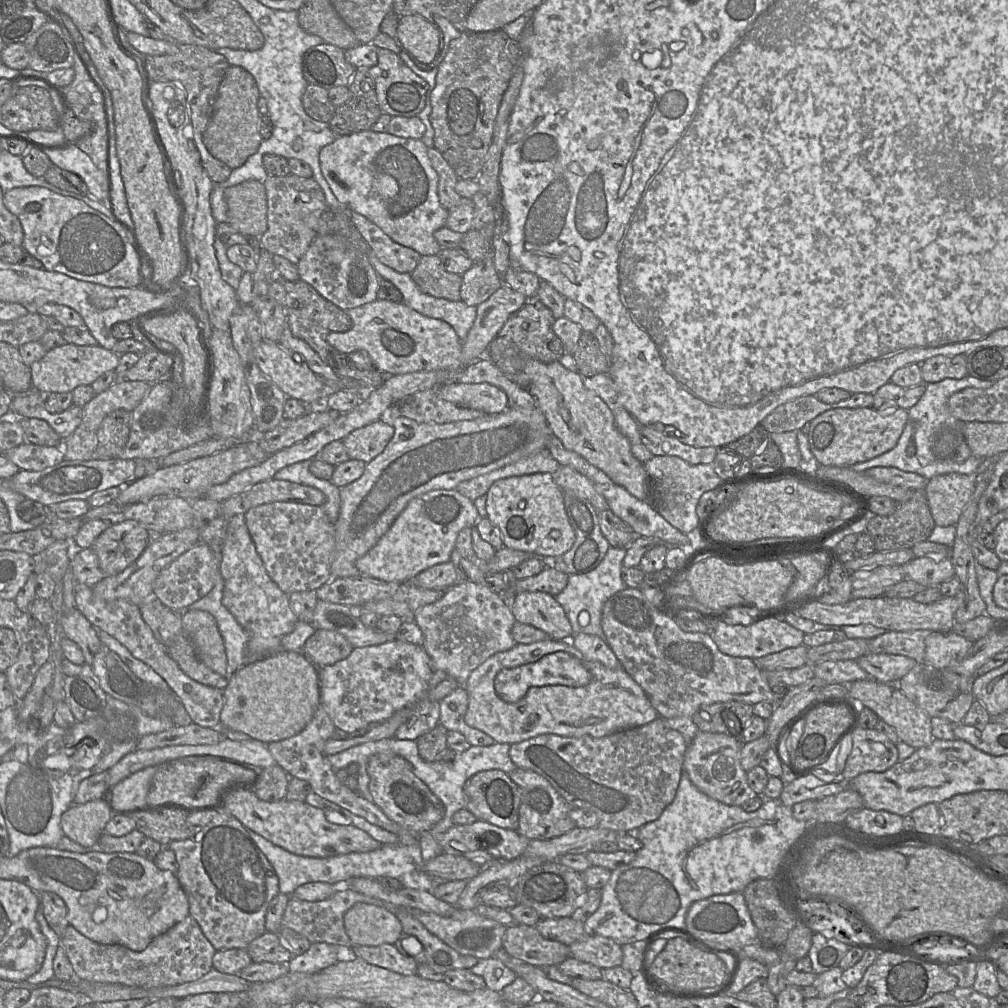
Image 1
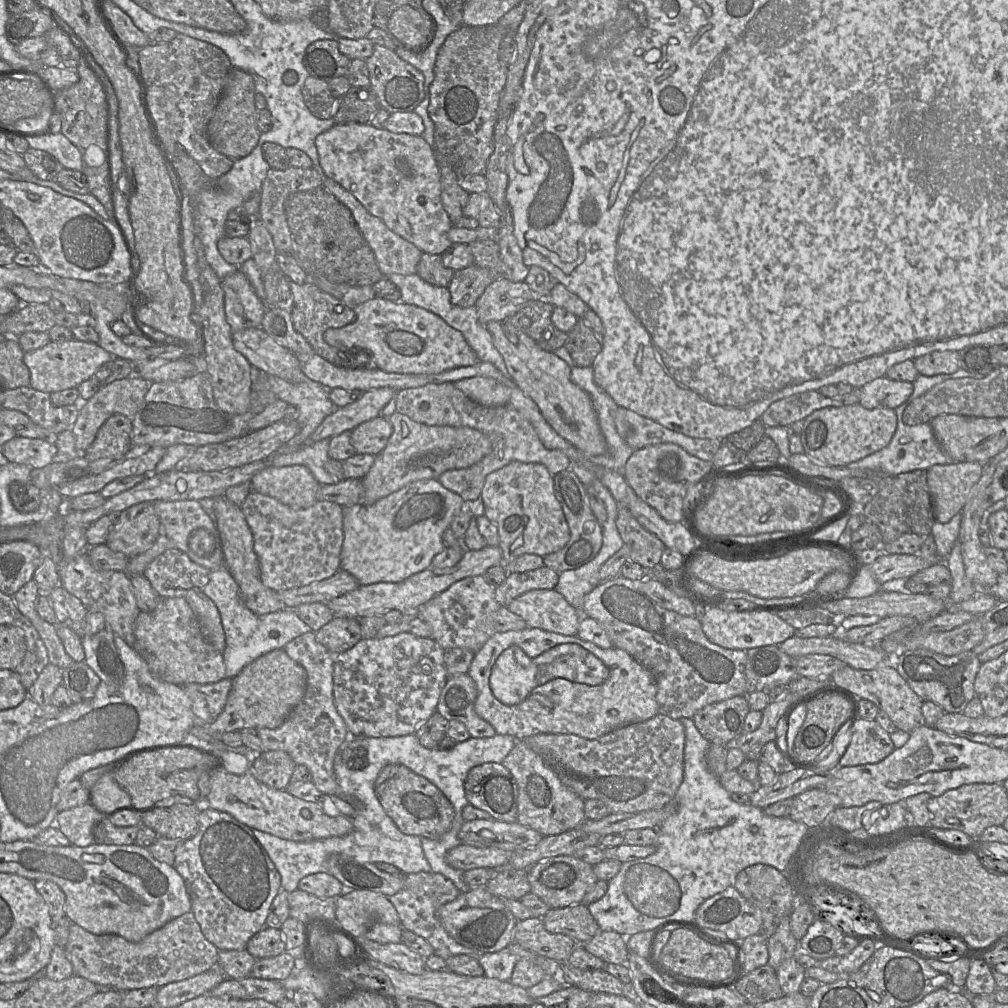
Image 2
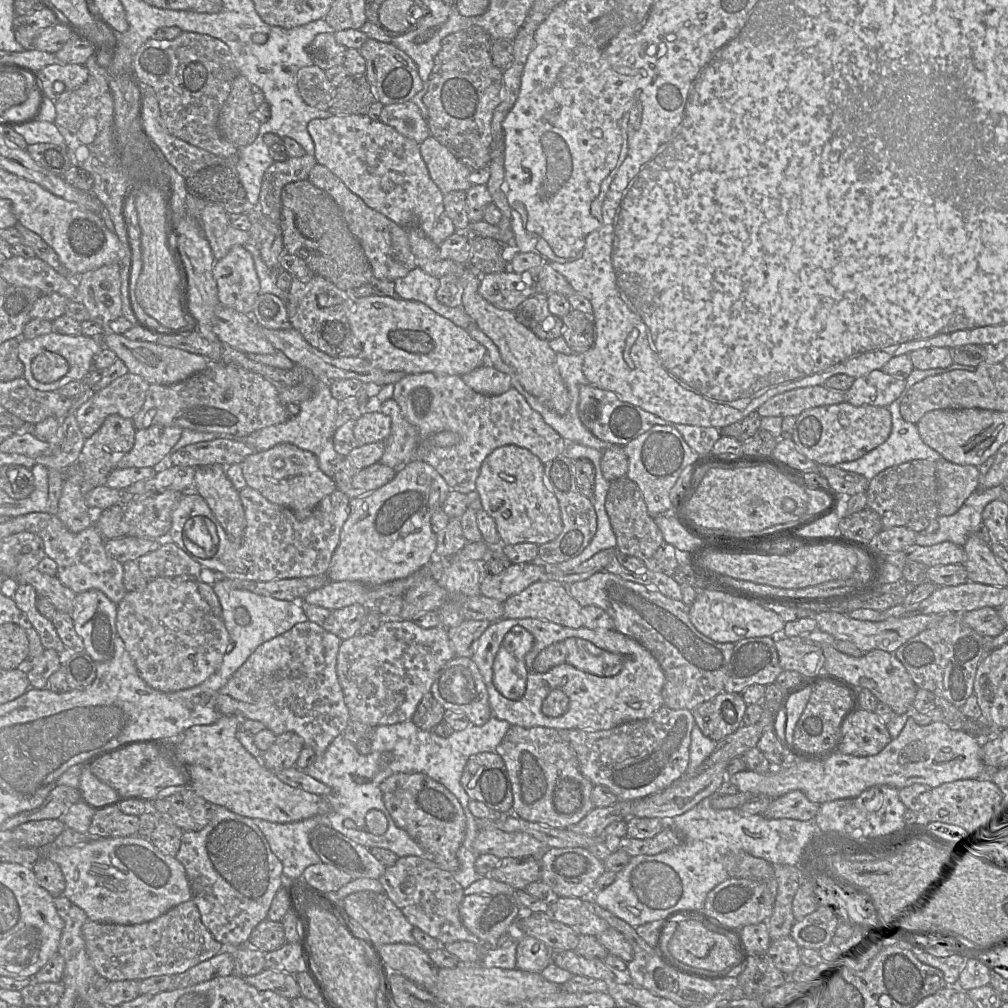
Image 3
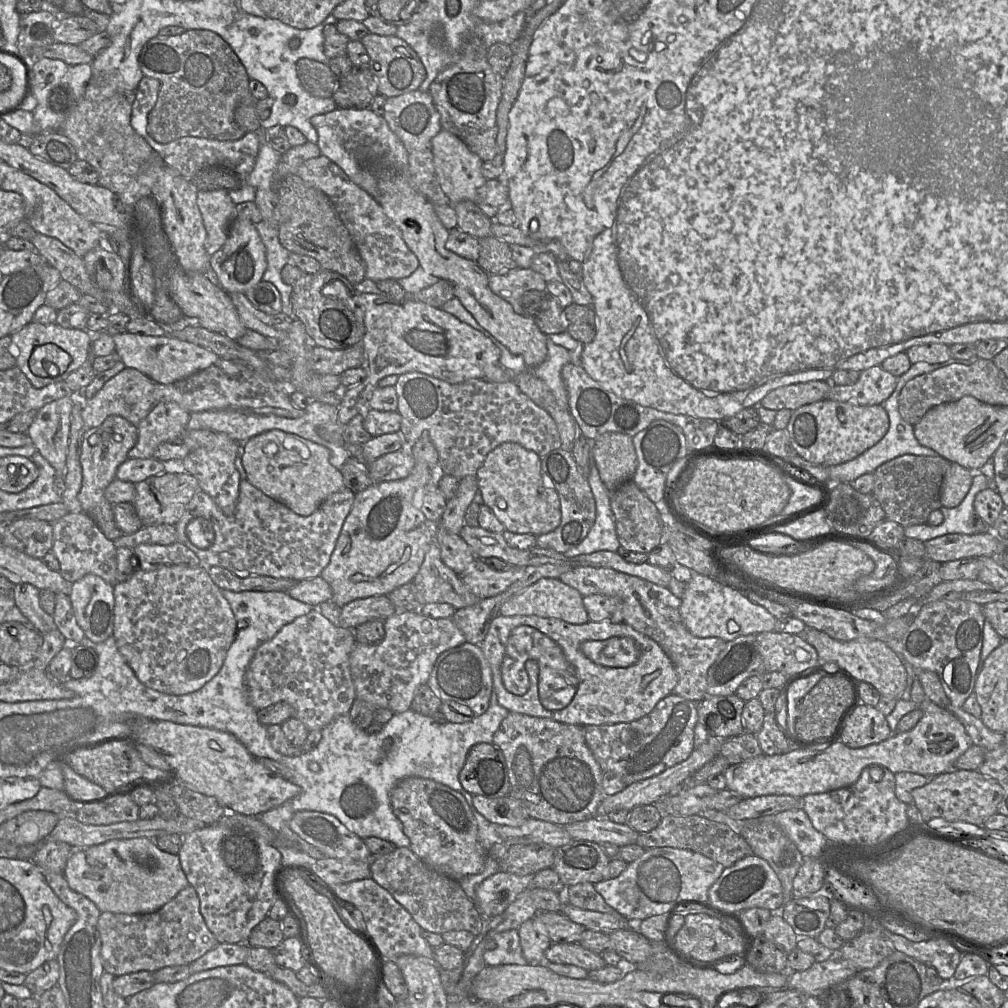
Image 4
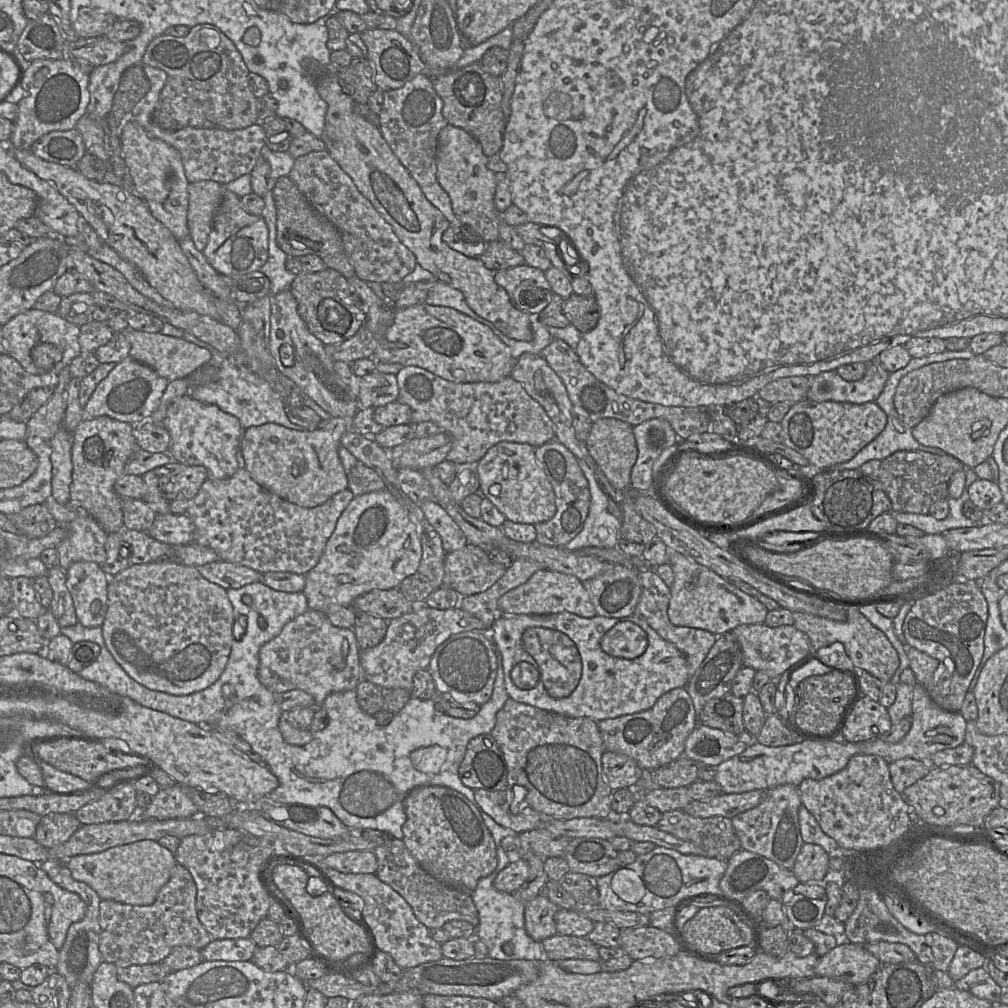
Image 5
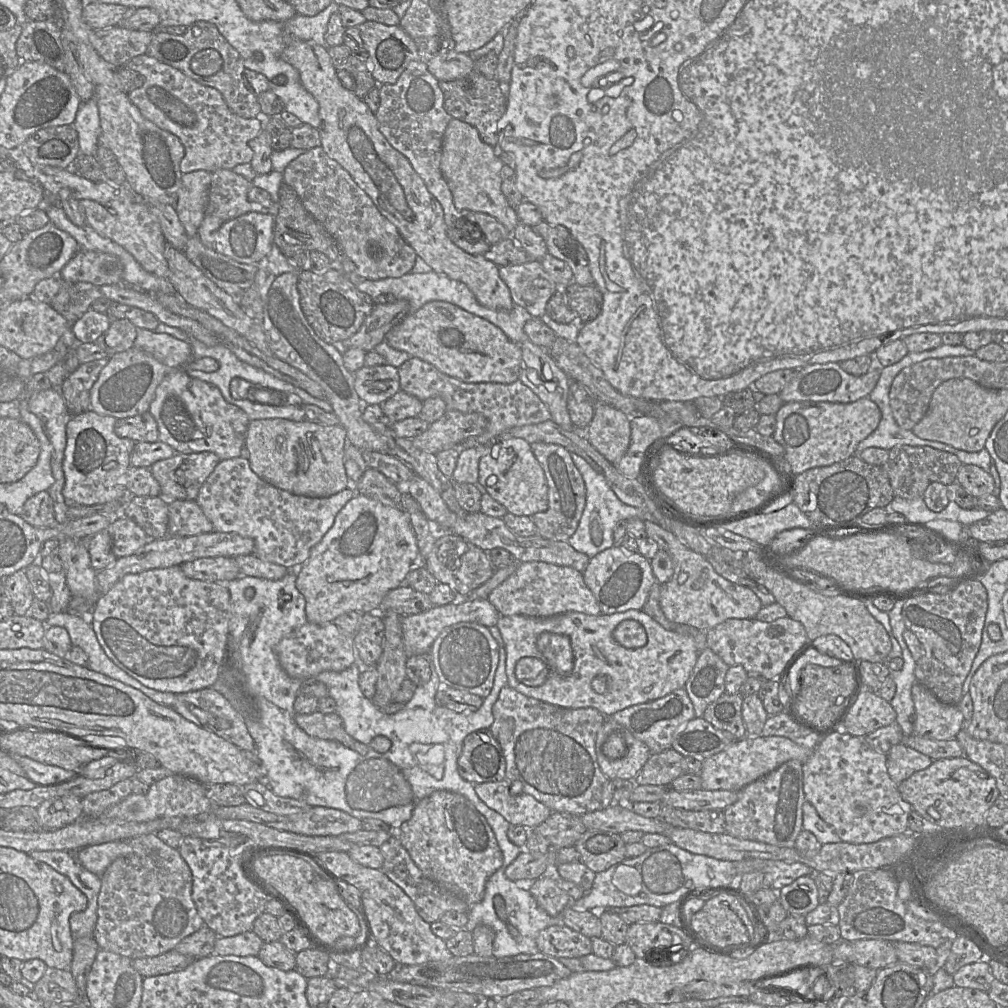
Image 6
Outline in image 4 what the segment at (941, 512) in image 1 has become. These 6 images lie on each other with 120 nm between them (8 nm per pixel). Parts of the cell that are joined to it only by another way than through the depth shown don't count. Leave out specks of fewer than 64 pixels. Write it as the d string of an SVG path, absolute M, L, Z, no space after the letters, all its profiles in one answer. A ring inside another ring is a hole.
M950 463L942 481L940 492L941 506L946 508L958 506L971 487L973 475L973 471L958 463Z

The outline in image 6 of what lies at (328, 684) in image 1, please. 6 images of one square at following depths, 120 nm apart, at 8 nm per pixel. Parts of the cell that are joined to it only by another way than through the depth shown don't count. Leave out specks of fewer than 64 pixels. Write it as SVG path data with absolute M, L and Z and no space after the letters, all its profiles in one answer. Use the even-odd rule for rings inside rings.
M457 595L457 601L454 603L433 606L431 609L414 615L402 617L402 632L405 652L409 657L430 652L436 638L447 627L461 622L475 622L489 629L497 625L500 614L497 609L490 603L489 599L468 600L464 596Z

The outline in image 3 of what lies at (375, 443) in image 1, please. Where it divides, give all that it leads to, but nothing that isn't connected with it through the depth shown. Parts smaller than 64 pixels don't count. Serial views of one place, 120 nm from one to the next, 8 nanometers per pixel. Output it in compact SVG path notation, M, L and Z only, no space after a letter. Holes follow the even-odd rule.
M365 410L356 420L354 437L358 446L384 442L391 432L391 418L380 410Z

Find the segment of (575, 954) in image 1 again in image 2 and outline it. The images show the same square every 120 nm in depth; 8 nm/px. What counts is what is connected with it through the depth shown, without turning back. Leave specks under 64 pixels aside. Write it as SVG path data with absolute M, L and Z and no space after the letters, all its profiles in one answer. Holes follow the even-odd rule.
M600 931L592 939L579 945L607 964L626 965L628 962L626 938L615 931Z

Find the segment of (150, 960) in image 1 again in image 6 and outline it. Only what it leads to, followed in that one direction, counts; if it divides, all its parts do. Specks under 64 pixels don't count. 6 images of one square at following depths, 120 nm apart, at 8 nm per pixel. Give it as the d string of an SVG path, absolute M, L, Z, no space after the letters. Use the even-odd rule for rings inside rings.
M156 834L137 836L128 843L132 852L115 859L101 876L94 937L100 949L130 959L154 957L174 949L185 937L199 930L204 921L192 899L192 872L178 849L162 842Z

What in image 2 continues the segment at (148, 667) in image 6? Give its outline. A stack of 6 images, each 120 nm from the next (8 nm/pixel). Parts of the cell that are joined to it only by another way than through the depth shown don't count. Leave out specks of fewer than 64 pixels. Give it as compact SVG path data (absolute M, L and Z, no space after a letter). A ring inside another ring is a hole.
M184 597L162 598L154 611L140 611L134 634L134 649L144 658L150 671L165 682L184 686L215 683L227 678L223 654L207 641Z

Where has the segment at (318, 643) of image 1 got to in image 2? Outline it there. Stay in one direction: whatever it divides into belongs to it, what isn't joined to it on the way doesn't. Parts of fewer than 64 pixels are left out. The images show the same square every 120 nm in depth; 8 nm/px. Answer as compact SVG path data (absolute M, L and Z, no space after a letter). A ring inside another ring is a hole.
M335 616L315 632L317 642L337 655L352 648L362 639L362 629L357 618Z

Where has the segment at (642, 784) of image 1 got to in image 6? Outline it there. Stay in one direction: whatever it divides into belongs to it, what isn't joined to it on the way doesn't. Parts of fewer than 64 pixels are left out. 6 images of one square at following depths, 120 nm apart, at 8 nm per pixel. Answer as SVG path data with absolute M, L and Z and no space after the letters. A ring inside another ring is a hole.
M679 688L656 700L633 705L620 710L608 718L626 728L634 737L647 745L651 754L668 750L674 737L695 716L694 707L685 688Z

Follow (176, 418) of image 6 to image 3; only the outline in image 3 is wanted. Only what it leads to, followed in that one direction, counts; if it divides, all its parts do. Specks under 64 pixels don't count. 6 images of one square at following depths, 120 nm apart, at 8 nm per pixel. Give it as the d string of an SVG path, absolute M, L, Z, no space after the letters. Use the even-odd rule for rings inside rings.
M218 464L196 468L193 491L206 501L230 541L241 545L246 528L245 512L226 468Z

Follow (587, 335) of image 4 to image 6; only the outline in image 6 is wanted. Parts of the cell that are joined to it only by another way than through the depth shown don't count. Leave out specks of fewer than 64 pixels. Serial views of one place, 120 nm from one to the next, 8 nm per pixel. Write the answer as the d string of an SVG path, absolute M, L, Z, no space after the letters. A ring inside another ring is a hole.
M570 283L564 294L569 307L576 313L578 324L594 320L603 307L603 295L595 285Z

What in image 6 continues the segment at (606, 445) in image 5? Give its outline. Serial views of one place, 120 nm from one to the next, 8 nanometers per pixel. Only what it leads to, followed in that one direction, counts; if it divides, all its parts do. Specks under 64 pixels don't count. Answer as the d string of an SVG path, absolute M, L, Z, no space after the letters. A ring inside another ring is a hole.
M595 401L594 415L584 435L606 460L616 466L630 445L630 416L606 403Z

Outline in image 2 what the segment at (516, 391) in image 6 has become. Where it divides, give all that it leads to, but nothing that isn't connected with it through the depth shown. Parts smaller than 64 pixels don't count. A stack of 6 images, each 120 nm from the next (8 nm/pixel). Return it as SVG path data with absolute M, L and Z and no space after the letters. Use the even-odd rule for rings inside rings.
M446 382L397 390L395 405L397 412L415 422L431 426L469 427L489 438L491 450L479 462L468 468L448 470L438 478L444 487L460 495L465 502L479 498L486 477L512 461L542 464L553 476L571 469L568 456L559 450L546 448L530 422L509 403L495 407L484 406L466 396L454 383Z

